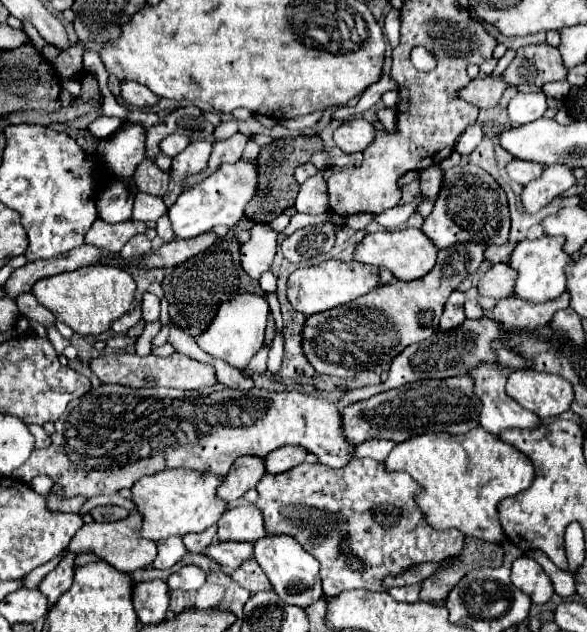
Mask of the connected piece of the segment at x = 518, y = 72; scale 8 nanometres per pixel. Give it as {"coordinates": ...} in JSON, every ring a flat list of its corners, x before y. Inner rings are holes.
{"coordinates":[[547,43,527,45,517,51,517,57,511,61,507,71,503,73,509,85,535,85,543,87,549,81,565,79,567,69,563,67,563,59,559,51]]}

